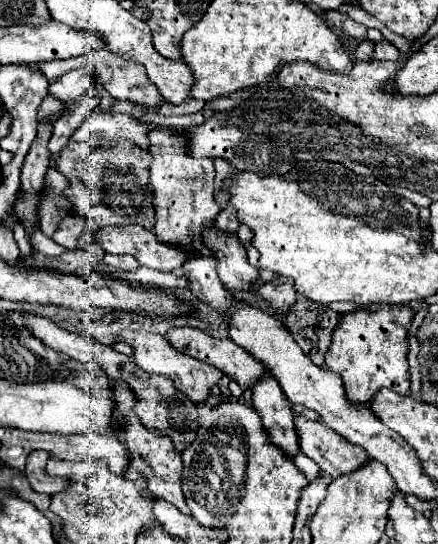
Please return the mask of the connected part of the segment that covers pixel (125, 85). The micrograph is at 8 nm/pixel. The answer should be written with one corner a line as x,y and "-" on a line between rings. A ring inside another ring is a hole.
97,50
87,56
91,56
89,64
95,68
95,82
105,86
115,100
129,100
143,108
161,108
165,104
141,64
109,50

